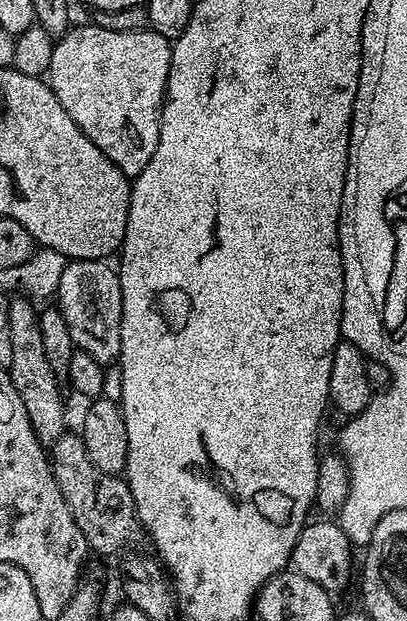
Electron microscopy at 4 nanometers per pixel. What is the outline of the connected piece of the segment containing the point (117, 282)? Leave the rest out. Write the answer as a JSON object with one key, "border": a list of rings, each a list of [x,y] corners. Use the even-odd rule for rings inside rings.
{"border":[[[69,260],[55,293],[55,306],[67,322],[74,345],[91,354],[95,362],[109,366],[121,355],[121,277],[105,260]]]}

